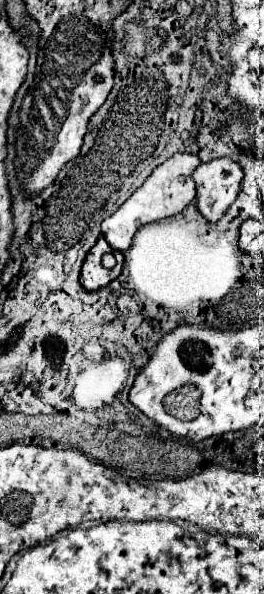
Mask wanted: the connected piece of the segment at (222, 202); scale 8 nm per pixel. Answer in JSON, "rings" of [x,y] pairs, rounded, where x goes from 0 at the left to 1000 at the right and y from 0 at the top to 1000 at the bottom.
{"rings":[[[826,264],[765,274],[727,301],[742,305],[742,345],[788,372],[826,372],[909,325],[924,291],[871,264]]]}

